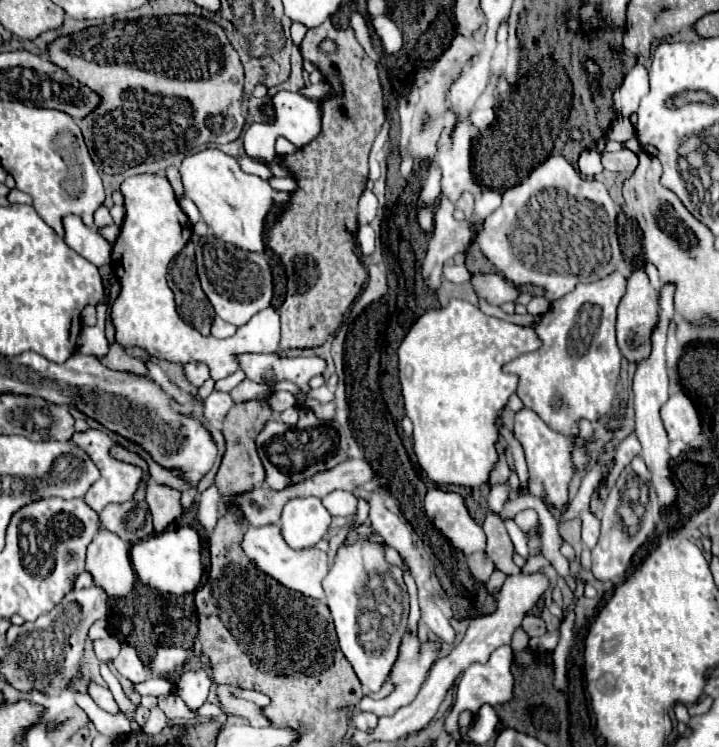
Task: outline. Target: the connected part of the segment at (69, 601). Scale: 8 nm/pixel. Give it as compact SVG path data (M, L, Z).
M97 586L71 590L61 604L57 604L49 616L39 618L37 622L25 622L25 626L13 626L7 640L13 640L13 646L7 648L7 654L1 662L5 678L17 690L39 690L43 692L53 686L69 686L73 676L81 674L83 666L83 646L87 630L93 622L109 616L107 596Z

